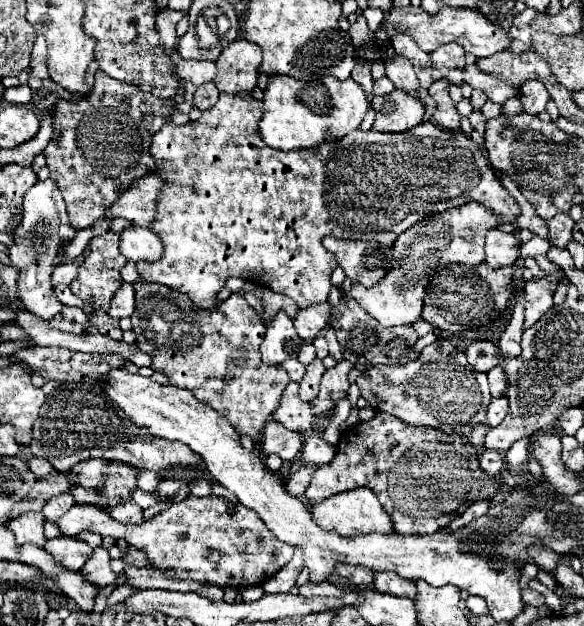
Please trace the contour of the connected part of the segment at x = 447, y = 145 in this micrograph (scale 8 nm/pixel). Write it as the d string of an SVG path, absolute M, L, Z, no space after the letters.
M249 92L221 94L219 102L211 110L203 112L197 122L187 122L183 126L175 126L169 122L153 136L153 144L151 144L149 154L155 160L155 174L163 178L165 186L159 190L155 220L149 226L149 230L153 230L153 232L157 232L157 236L161 236L161 240L165 244L165 252L163 252L161 260L157 260L157 262L137 262L137 272L139 272L141 280L157 282L157 284L169 286L177 292L183 292L201 310L217 310L217 304L219 304L217 294L225 288L227 278L239 276L239 278L257 282L265 288L271 288L273 292L279 292L279 294L293 298L299 308L309 308L313 304L325 302L329 290L333 288L329 278L331 278L331 272L337 264L335 264L335 256L321 246L321 240L325 236L341 236L341 238L349 238L349 240L373 240L383 246L393 246L393 242L397 240L397 236L401 232L405 232L407 228L411 228L415 222L423 220L425 216L435 214L435 212L443 212L443 210L467 204L467 202L483 204L485 208L489 208L497 216L499 222L513 224L517 220L517 216L521 214L521 208L515 202L515 198L495 178L493 168L491 168L489 160L485 158L485 152L479 146L475 146L475 142L469 136L465 136L461 132L445 132L443 128L437 128L431 122L423 122L409 132L385 134L385 132L375 132L375 130L369 130L369 132L355 130L355 132L349 132L349 136L343 136L343 140L337 140L337 144L321 144L317 148L281 152L281 150L265 148L261 136L257 134L257 122L261 118L261 112L263 112L263 102L255 100Z

